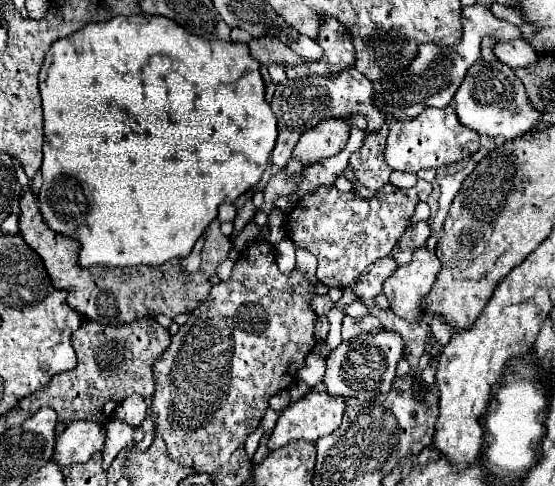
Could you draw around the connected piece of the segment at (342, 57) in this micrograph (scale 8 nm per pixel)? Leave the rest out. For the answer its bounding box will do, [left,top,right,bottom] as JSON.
[285,17,355,79]

